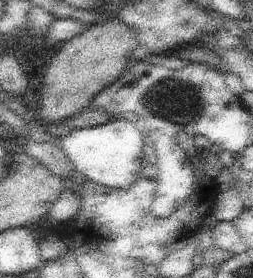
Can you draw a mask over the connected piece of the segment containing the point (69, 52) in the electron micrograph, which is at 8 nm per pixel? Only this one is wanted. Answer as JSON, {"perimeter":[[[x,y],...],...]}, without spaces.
{"perimeter":[[[118,17],[88,25],[82,34],[65,42],[50,65],[44,68],[39,121],[47,127],[54,126],[88,107],[102,90],[124,74],[130,60],[137,60],[133,51],[138,45],[136,31]]]}

